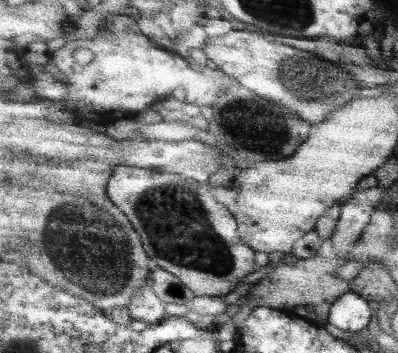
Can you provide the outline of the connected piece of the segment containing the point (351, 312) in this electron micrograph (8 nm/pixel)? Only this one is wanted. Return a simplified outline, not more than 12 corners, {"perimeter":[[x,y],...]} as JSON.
{"perimeter":[[346,293],[333,305],[329,321],[342,331],[370,327],[368,298]]}

